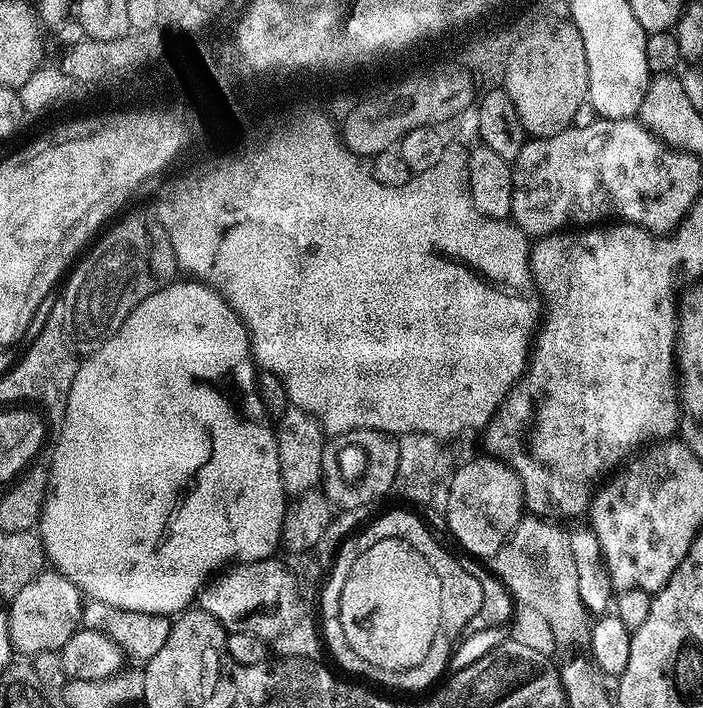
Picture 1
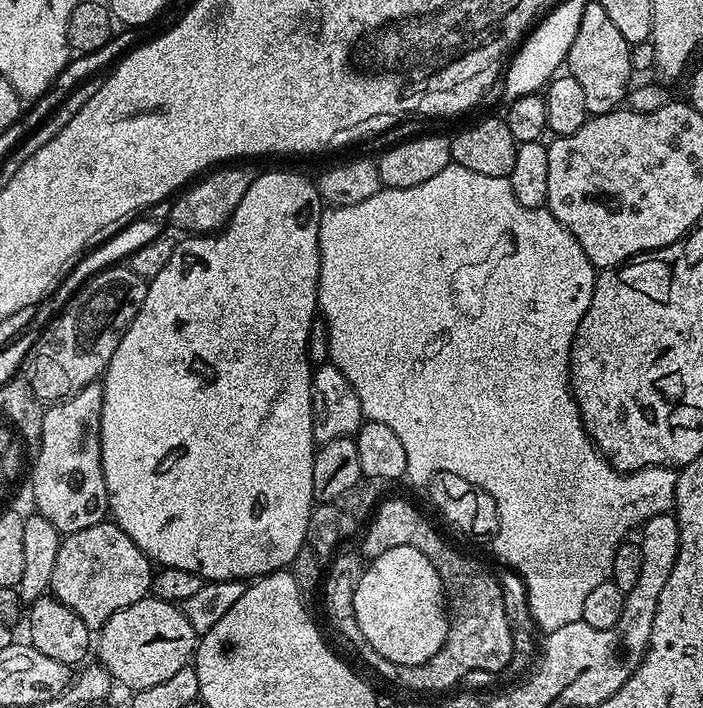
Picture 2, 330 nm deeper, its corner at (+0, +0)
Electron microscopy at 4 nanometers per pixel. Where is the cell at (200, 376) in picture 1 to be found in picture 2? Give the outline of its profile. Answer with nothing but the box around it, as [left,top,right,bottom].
[100,171,322,582]

